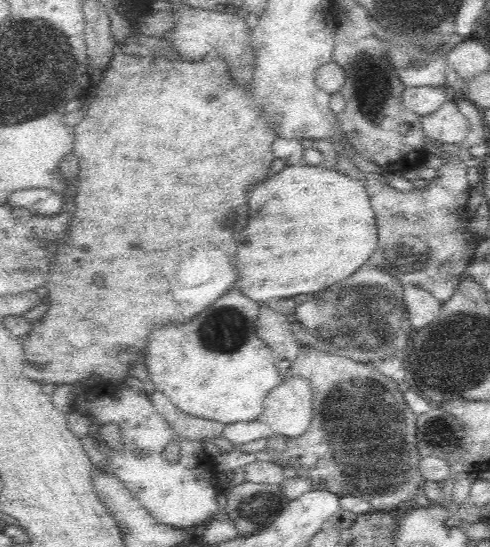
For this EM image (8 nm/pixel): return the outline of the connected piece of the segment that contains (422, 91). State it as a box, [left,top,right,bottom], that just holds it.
[402,86,454,118]

